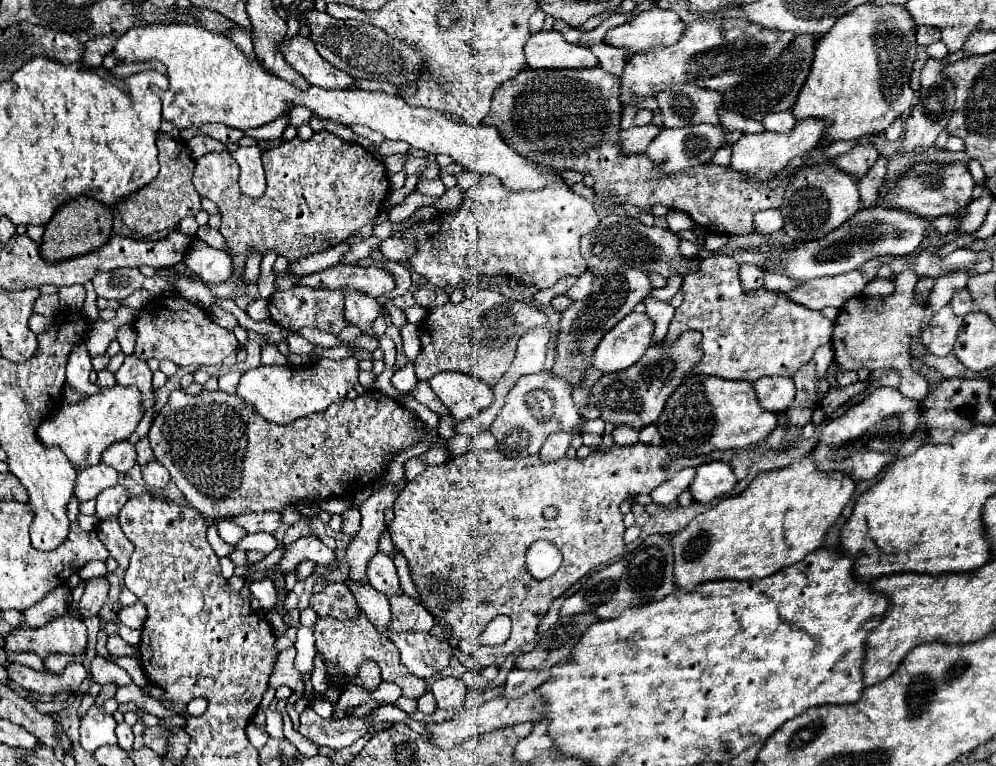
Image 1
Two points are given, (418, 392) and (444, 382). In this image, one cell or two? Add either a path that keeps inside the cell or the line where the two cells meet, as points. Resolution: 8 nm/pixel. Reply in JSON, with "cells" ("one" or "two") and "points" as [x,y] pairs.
{"cells":"two","points":[[429,380],[431,389],[439,398],[439,401],[441,401],[441,403],[443,403],[443,405],[445,405],[445,407],[449,410],[450,416]]}

